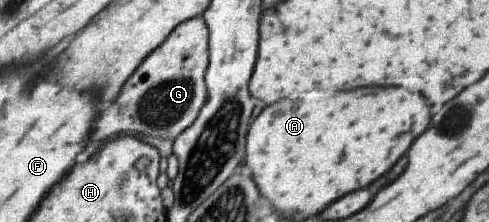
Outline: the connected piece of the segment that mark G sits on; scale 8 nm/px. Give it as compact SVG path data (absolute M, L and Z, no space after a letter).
M192 18L176 26L120 88L118 98L96 116L88 142L100 142L116 132L134 132L163 139L176 138L195 121L204 104L204 73L208 66L207 26L202 18Z

